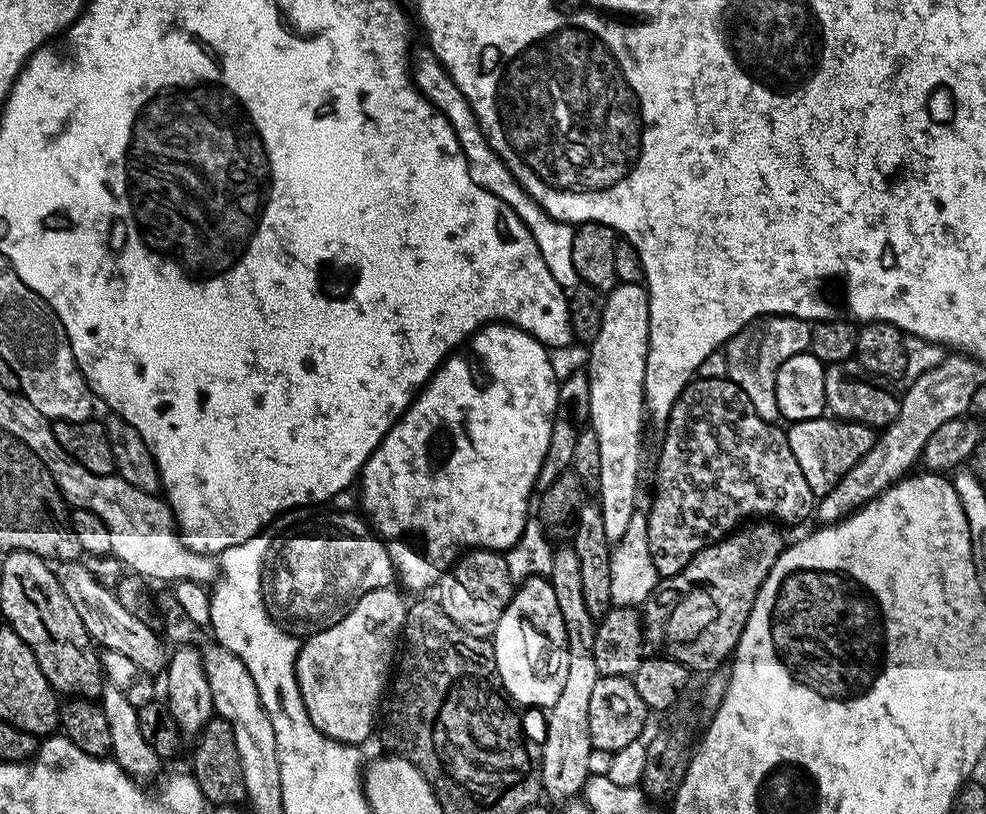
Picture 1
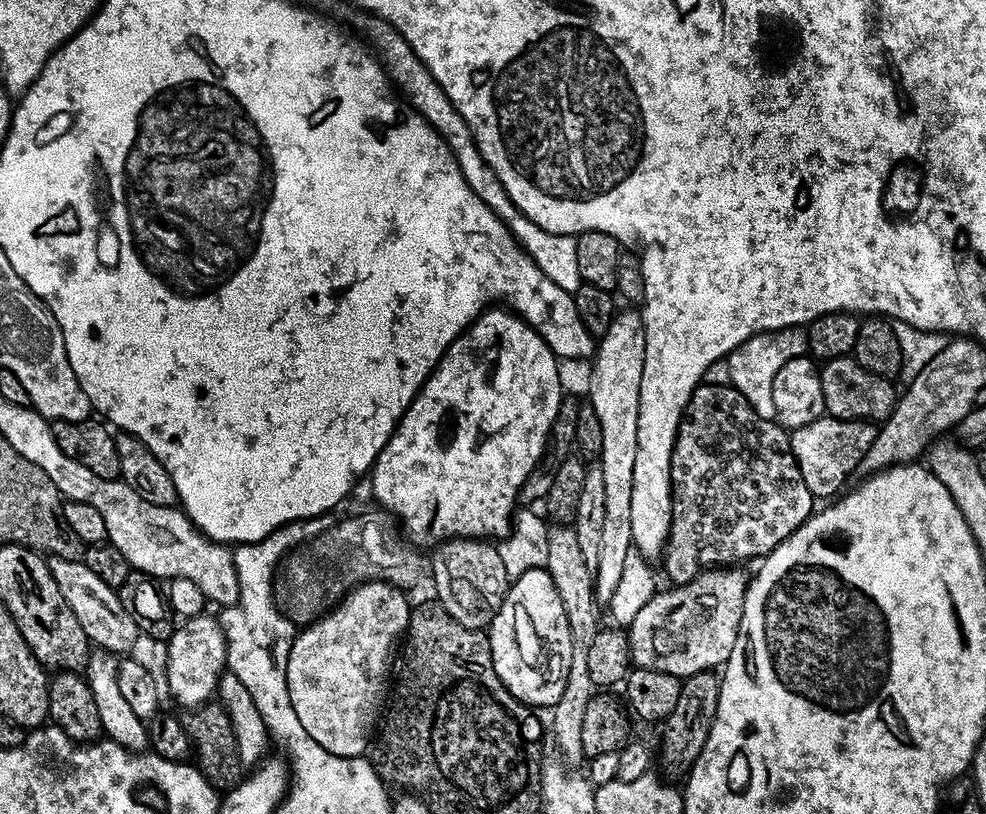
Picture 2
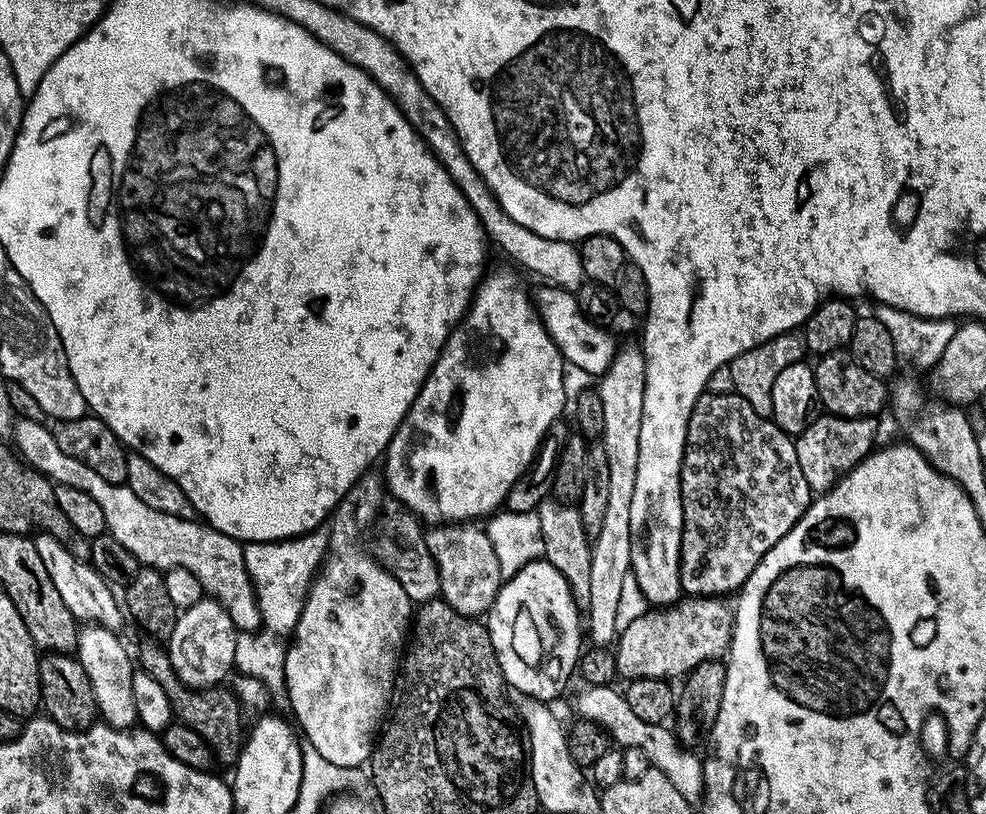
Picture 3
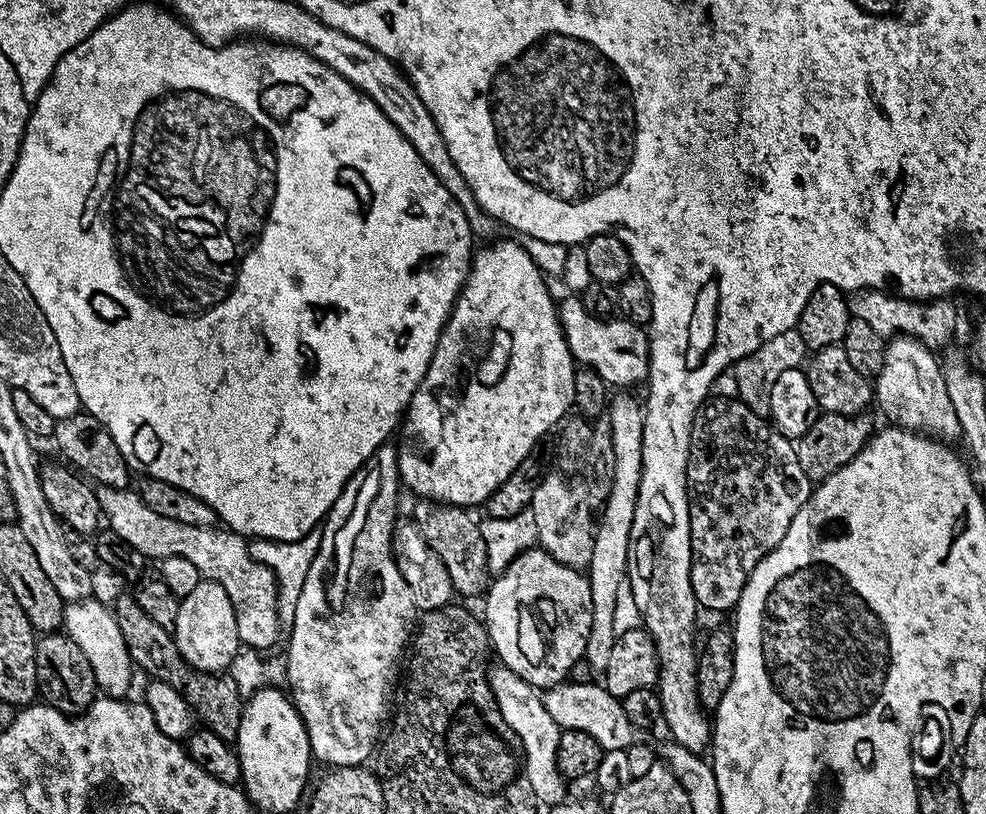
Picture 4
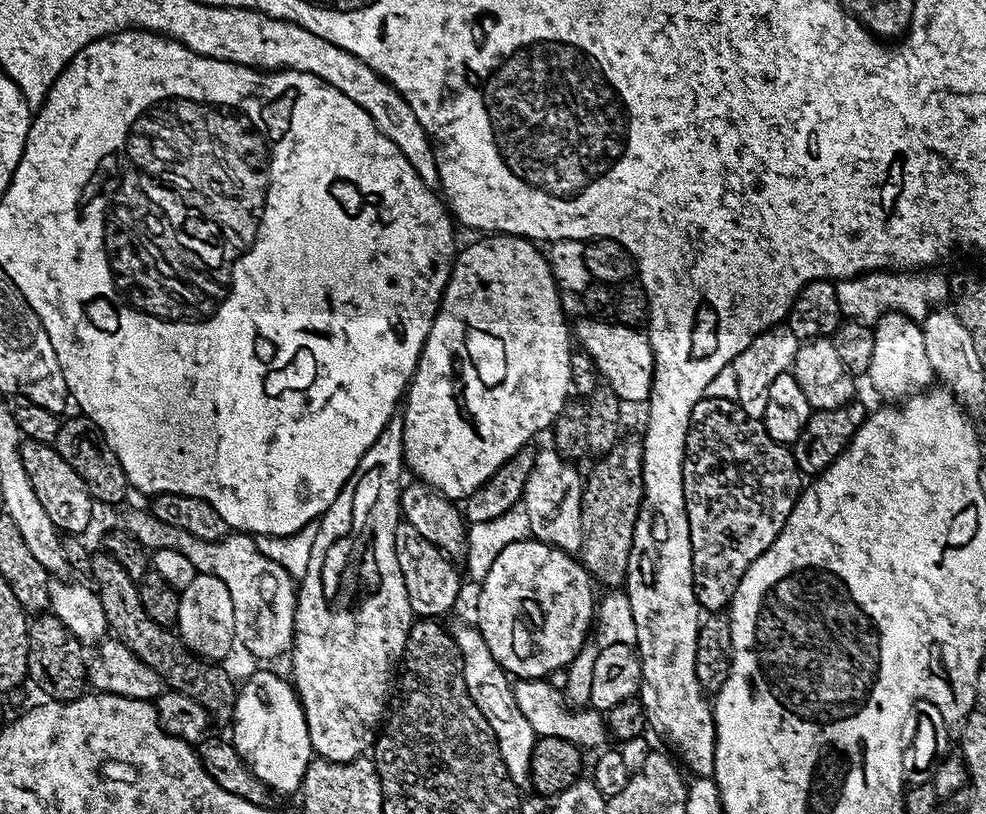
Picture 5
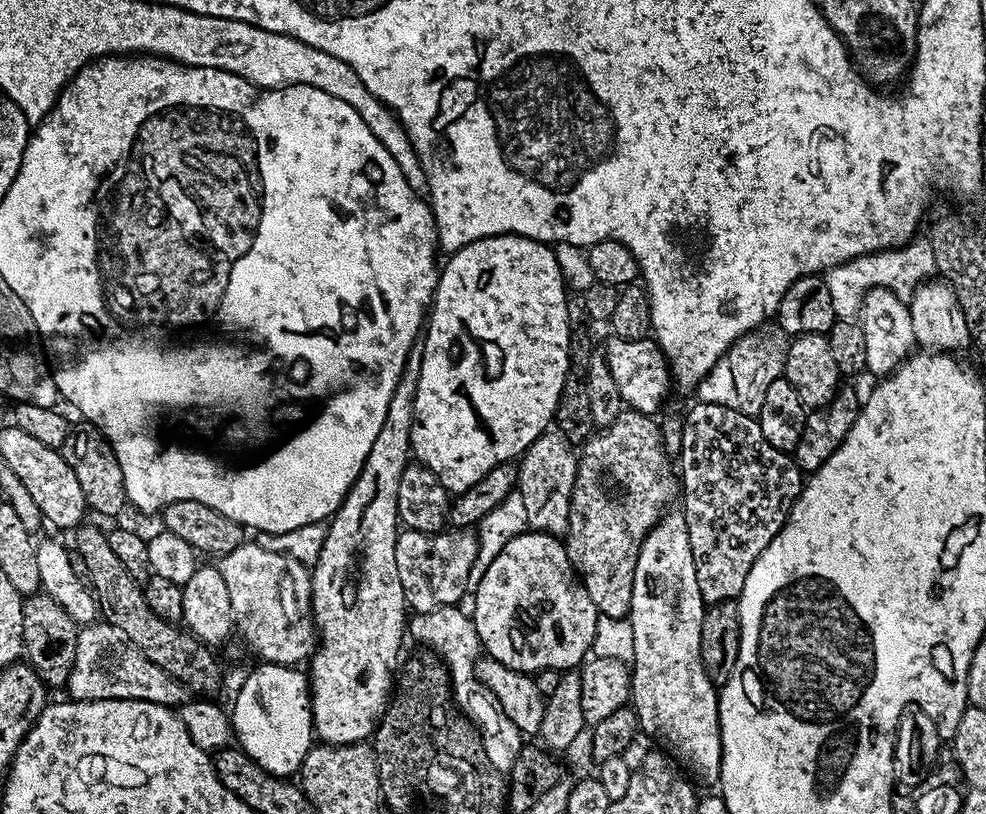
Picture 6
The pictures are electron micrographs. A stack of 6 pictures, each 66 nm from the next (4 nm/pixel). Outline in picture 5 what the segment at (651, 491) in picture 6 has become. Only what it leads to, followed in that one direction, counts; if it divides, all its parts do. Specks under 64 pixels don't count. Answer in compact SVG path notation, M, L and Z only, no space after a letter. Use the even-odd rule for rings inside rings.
M621 439L612 451L595 461L592 473L584 480L582 526L584 545L579 550L582 563L608 590L616 590L627 581L628 559L640 502L644 499L644 449L641 441Z

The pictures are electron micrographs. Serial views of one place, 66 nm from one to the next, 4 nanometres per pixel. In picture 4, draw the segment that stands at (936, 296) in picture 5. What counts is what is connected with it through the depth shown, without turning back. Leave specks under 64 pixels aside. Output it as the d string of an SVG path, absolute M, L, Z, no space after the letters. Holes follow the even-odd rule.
M861 290L851 293L848 308L855 319L874 326L874 330L878 330L880 336L912 336L927 348L940 350L945 347L944 339L956 332L956 308L948 300L951 299L908 300L892 290Z

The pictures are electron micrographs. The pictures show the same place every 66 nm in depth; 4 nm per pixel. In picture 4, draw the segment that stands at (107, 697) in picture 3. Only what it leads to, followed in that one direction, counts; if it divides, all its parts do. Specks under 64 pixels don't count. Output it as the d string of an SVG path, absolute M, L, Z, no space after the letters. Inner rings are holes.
M94 596L65 603L63 612L63 631L72 642L77 643L82 654L89 659L90 668L94 671L97 689L109 699L125 699L132 684L134 665L126 650L125 639L118 628L115 613L108 609Z

